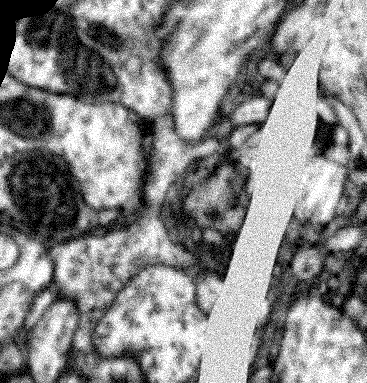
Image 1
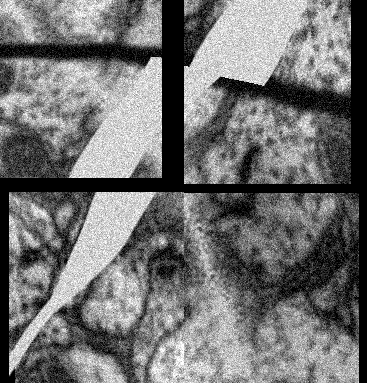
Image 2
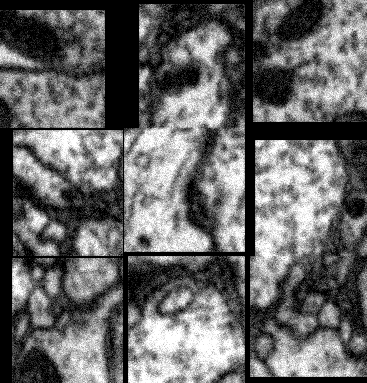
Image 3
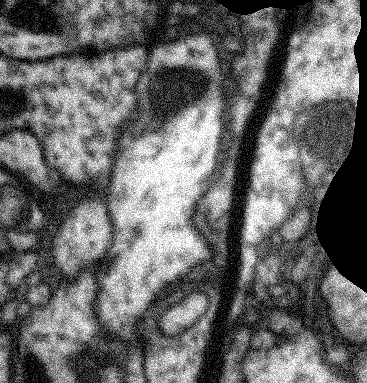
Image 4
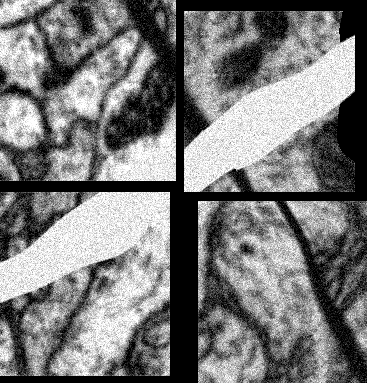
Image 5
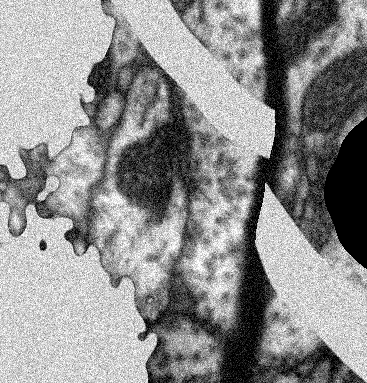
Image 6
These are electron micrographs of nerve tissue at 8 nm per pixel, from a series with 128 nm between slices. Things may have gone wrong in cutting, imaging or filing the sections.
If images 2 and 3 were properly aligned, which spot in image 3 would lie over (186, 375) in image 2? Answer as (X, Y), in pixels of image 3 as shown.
(172, 357)

